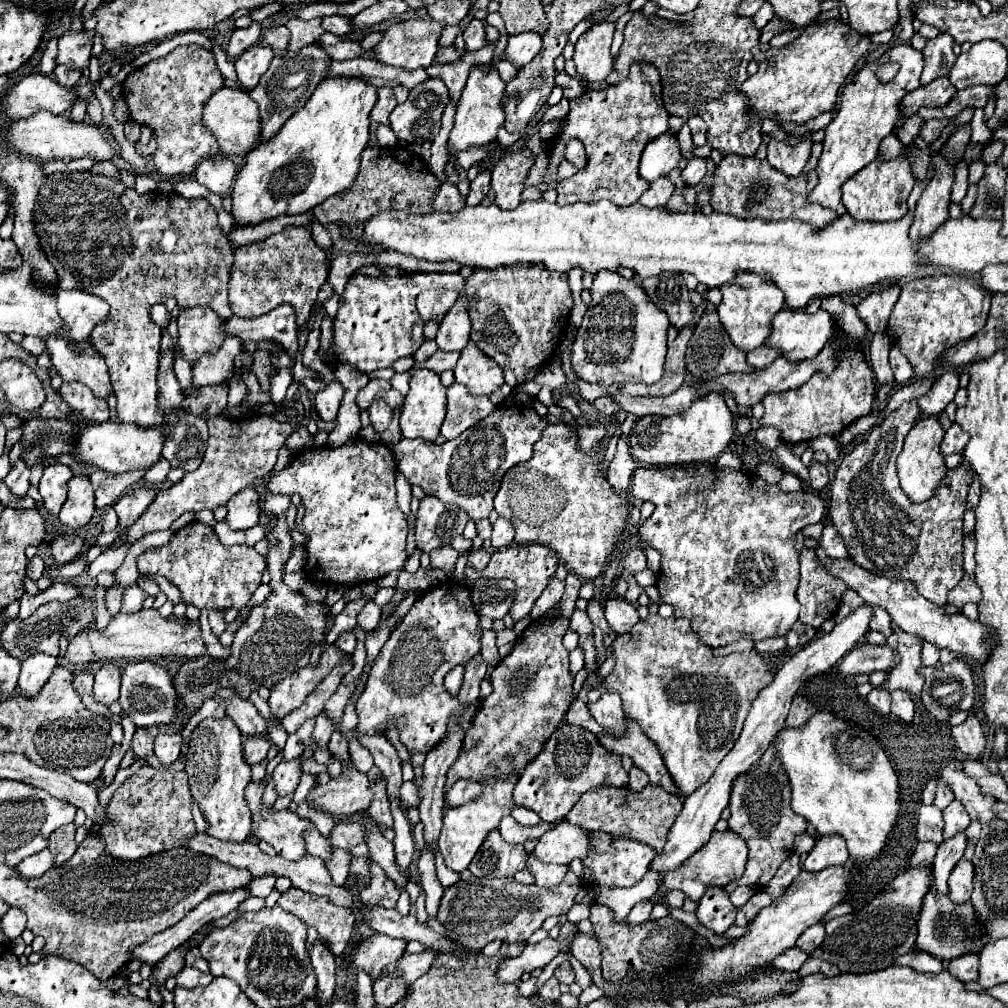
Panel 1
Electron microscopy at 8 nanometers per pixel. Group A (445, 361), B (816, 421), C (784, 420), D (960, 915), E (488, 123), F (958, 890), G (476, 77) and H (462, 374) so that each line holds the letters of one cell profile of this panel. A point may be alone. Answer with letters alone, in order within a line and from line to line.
A
B C
D
E G
F
H

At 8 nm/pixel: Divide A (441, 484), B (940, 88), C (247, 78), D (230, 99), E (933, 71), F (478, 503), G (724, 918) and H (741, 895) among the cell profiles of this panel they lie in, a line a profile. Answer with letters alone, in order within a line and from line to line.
A F
B
C
D
E
G
H

